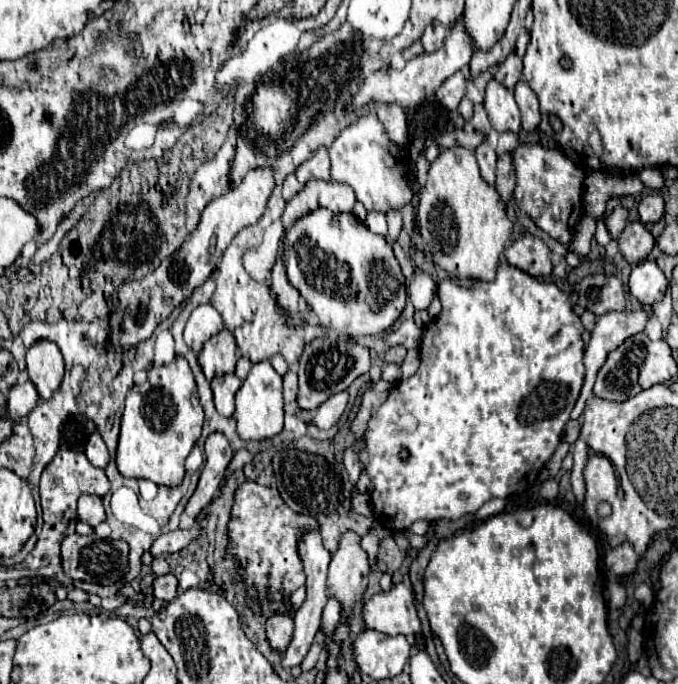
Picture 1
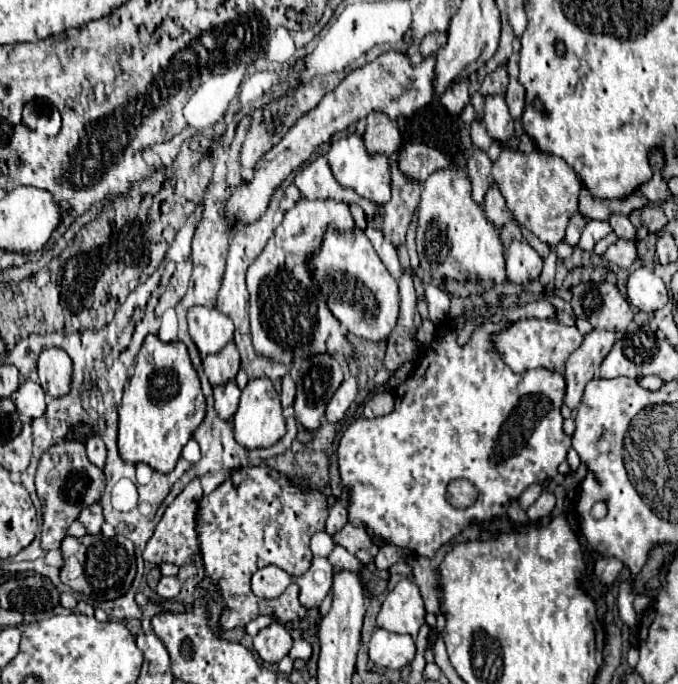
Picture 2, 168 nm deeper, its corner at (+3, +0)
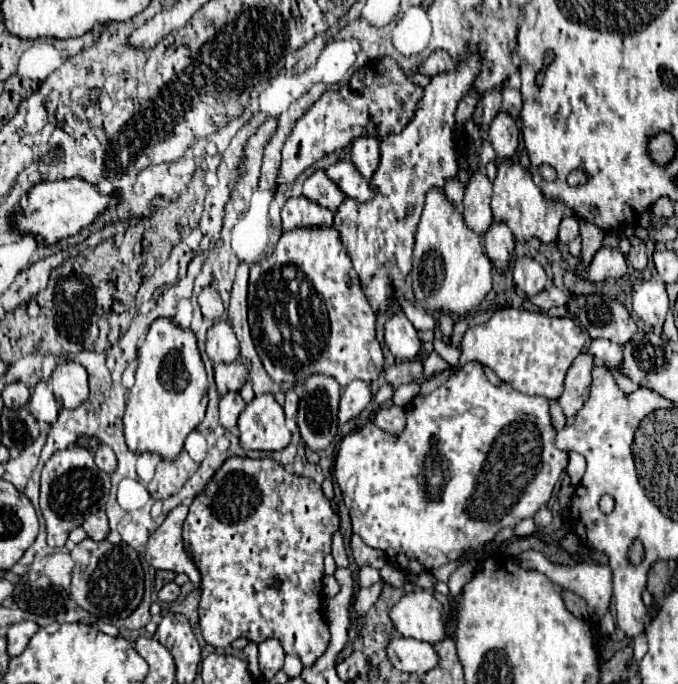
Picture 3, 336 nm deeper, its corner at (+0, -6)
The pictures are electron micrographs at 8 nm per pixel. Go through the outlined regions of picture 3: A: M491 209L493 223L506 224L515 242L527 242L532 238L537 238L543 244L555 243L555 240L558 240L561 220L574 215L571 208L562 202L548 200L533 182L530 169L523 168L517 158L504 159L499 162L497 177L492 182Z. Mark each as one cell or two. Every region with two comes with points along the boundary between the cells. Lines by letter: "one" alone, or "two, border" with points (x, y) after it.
A: one

